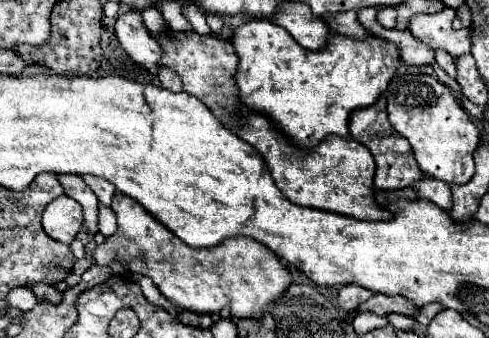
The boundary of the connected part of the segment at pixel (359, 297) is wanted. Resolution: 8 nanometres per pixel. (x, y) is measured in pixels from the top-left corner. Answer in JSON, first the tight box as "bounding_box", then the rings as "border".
{"bounding_box":[338,285,374,315],"border":[[[344,285],[344,287],[340,287],[340,291],[338,291],[338,305],[340,305],[340,309],[344,309],[346,313],[356,315],[356,313],[358,313],[358,307],[360,307],[366,299],[370,299],[372,295],[374,295],[372,291],[362,289],[362,287],[358,287],[358,285]]]}

